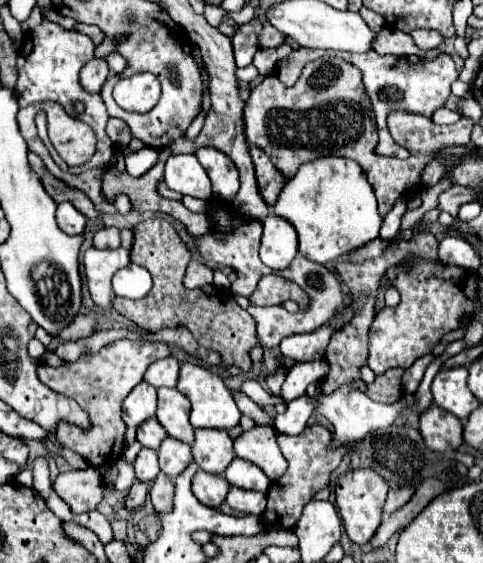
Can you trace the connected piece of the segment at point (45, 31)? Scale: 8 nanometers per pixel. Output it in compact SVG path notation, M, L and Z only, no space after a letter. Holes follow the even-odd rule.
M42 20L42 24L30 32L30 42L28 42L28 36L26 36L26 40L24 40L24 44L20 46L20 52L18 52L20 76L18 76L18 84L16 84L16 96L18 96L19 108L25 108L37 102L56 102L68 114L79 118L82 122L88 122L88 126L92 126L92 130L96 132L96 138L98 138L96 156L92 156L84 166L80 166L78 174L84 172L84 170L90 170L90 168L106 168L110 154L114 150L114 142L104 132L110 116L106 112L102 96L86 92L80 84L80 70L88 60L94 58L94 48L96 46L90 40L90 36L76 32L76 30L64 30L62 26L58 26L54 22ZM74 100L84 102L84 106L86 106L84 114L72 112Z

